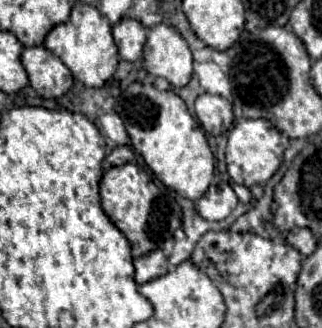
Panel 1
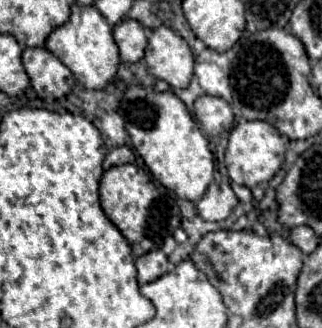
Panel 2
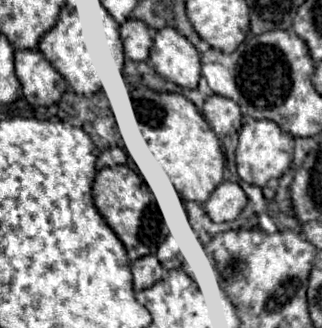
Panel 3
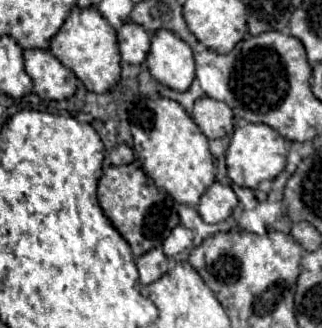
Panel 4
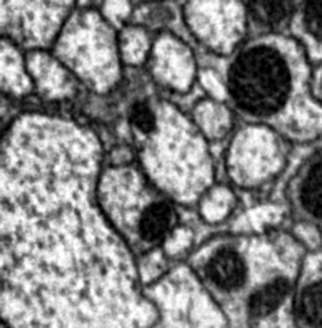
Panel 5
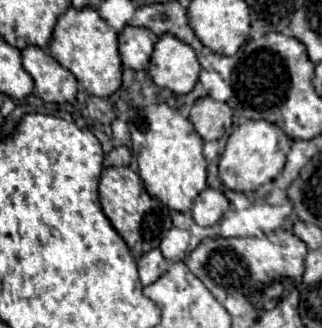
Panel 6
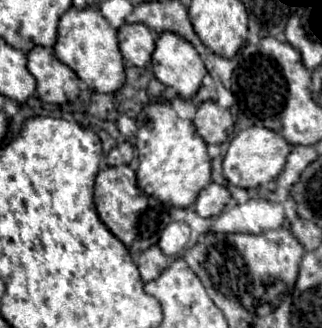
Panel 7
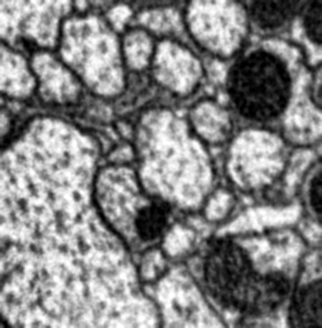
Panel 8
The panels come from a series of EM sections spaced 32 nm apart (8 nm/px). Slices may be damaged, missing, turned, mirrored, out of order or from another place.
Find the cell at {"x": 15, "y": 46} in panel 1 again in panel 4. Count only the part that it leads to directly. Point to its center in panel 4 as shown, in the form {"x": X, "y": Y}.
{"x": 0, "y": 64}

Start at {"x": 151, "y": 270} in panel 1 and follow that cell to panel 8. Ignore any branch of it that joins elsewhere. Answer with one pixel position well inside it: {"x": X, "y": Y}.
{"x": 154, "y": 264}

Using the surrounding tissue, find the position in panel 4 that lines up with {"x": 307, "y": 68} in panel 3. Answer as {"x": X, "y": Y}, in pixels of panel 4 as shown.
{"x": 304, "y": 69}

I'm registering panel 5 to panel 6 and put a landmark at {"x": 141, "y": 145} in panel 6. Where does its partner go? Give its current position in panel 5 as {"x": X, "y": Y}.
{"x": 144, "y": 143}

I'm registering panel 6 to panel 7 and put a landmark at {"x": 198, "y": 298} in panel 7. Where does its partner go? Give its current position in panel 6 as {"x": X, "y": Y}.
{"x": 198, "y": 299}

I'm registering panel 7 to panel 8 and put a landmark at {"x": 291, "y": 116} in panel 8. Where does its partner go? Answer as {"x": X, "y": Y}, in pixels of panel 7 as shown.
{"x": 292, "y": 117}

